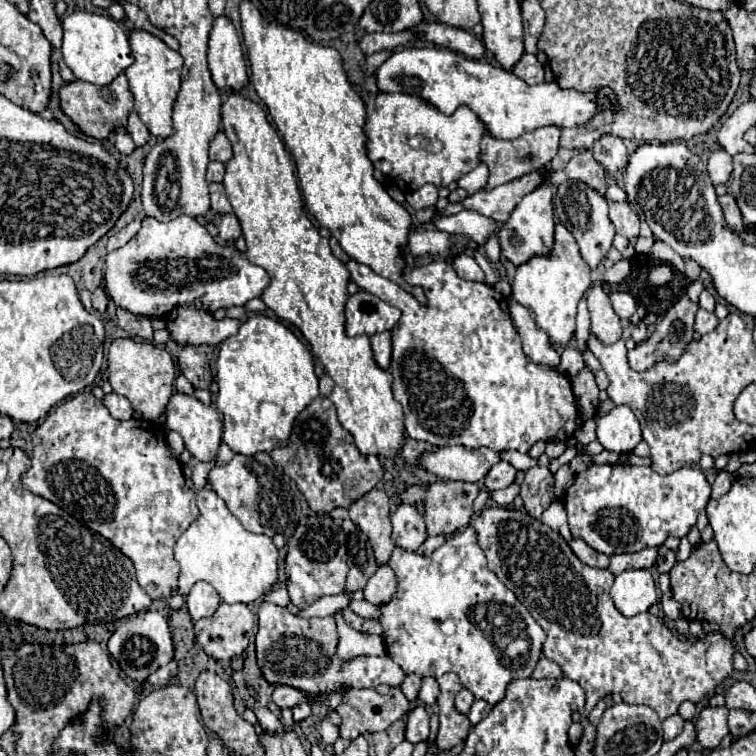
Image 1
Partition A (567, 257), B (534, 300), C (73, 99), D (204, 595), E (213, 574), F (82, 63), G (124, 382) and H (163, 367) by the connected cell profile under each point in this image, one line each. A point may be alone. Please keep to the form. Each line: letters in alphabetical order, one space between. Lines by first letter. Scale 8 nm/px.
A B
C
D
E
F
G H

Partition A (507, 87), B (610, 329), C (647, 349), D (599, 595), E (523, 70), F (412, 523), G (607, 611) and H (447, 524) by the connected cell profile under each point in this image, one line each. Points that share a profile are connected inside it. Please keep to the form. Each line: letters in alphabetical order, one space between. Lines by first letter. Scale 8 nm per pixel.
A
B
C
D G
E
F
H

